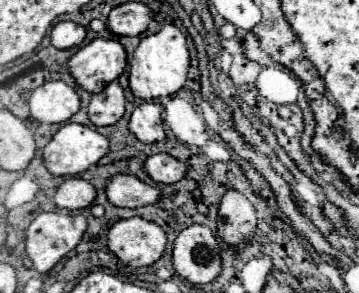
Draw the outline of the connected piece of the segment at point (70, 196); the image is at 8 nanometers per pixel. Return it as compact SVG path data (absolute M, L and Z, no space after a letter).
M68 178L56 192L54 202L66 210L82 210L96 198L96 186L82 178Z

